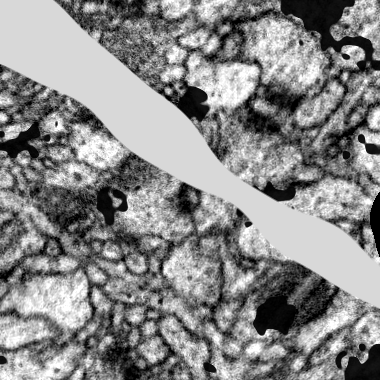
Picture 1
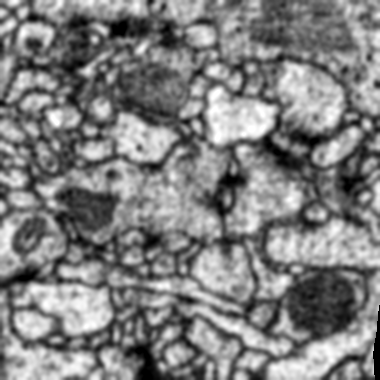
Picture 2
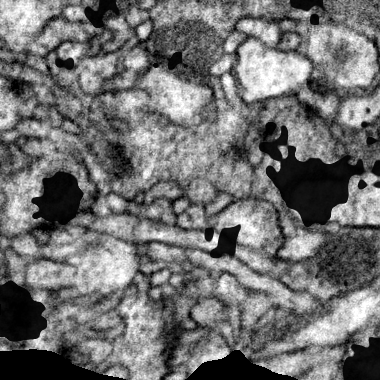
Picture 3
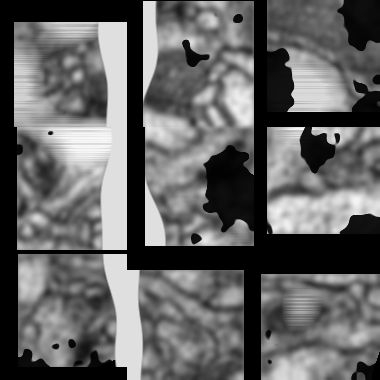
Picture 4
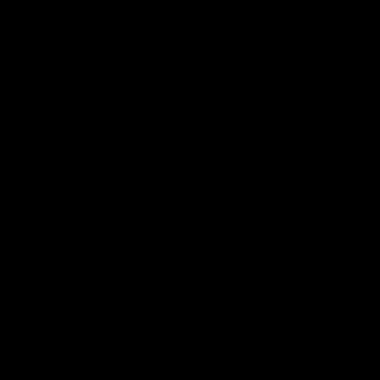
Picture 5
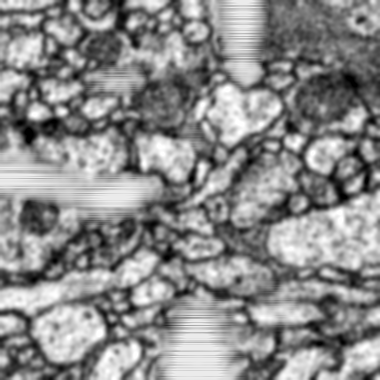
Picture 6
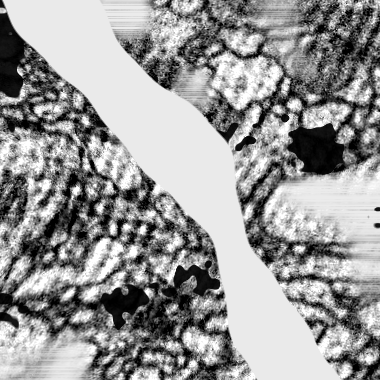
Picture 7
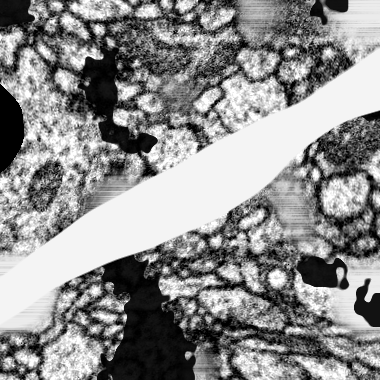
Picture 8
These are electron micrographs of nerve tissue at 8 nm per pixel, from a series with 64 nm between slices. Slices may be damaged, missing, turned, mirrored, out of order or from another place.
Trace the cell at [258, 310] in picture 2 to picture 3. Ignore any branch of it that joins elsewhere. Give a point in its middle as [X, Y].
[296, 279]

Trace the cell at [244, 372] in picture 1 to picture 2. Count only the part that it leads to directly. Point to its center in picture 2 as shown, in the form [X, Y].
[255, 362]

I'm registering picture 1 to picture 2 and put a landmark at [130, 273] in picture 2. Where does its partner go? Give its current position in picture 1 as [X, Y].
[107, 267]

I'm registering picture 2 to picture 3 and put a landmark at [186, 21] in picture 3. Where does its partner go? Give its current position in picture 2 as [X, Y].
[153, 68]

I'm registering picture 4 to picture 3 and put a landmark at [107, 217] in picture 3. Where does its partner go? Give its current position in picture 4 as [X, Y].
[29, 234]

